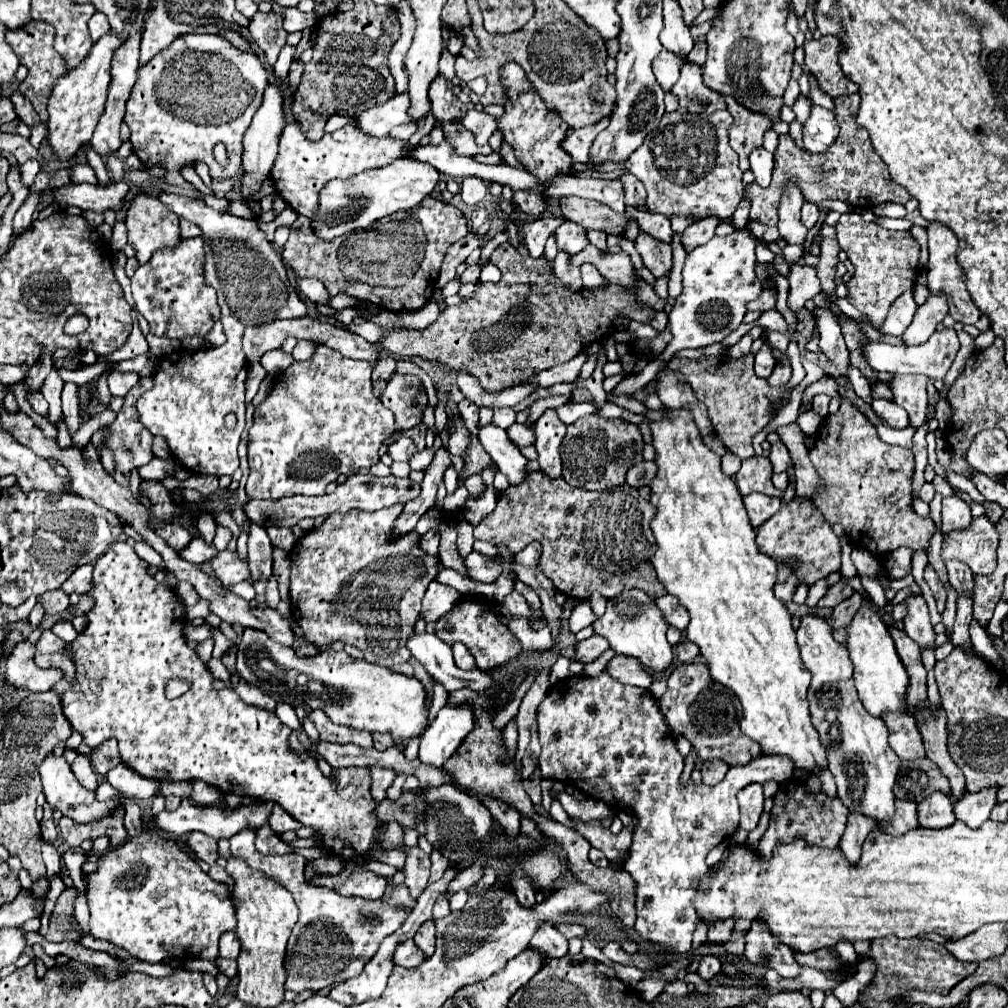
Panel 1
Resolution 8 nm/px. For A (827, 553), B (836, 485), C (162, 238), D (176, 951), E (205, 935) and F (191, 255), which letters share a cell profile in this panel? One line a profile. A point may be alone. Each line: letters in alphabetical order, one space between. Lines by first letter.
A
B
C
D E
F

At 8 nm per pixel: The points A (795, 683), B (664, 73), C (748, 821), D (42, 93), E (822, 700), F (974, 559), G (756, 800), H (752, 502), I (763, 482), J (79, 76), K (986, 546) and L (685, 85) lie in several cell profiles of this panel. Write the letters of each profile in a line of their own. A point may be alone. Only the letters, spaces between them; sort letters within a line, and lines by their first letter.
A
B
C G
D
E
F K
H
I
J
L

